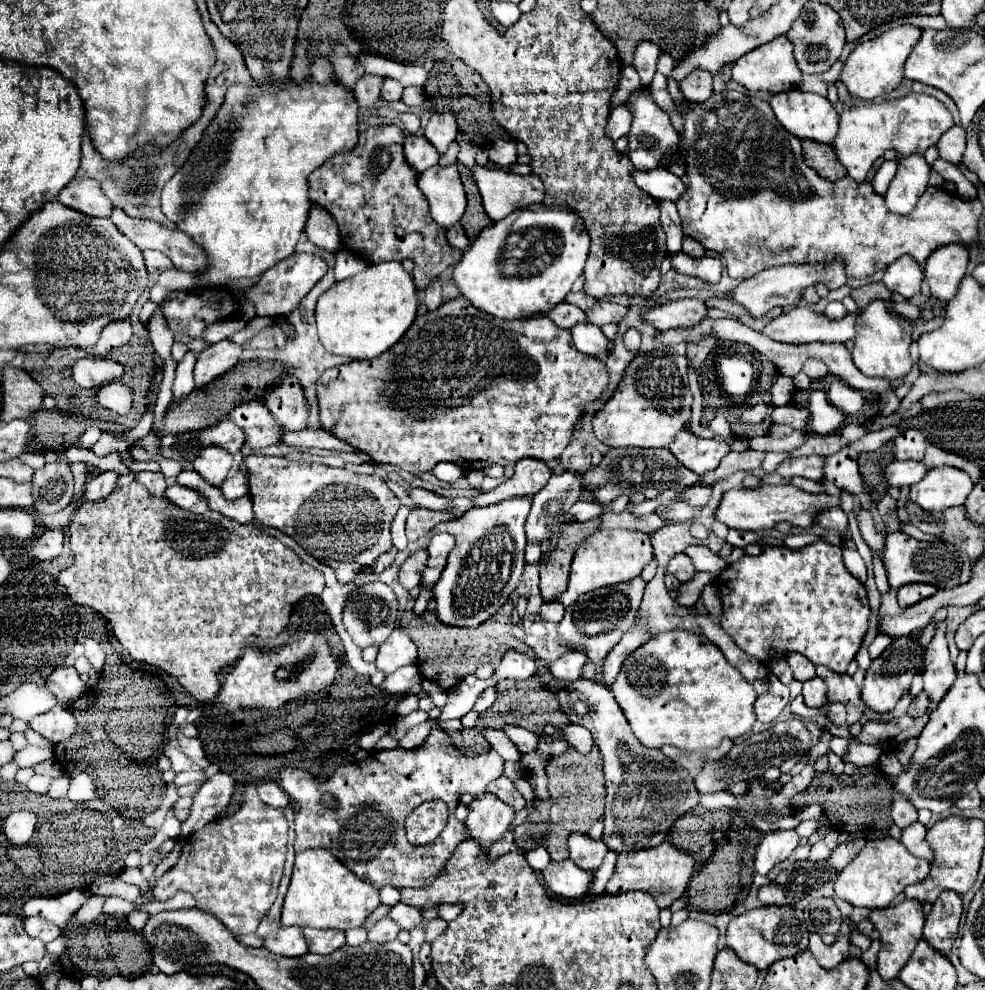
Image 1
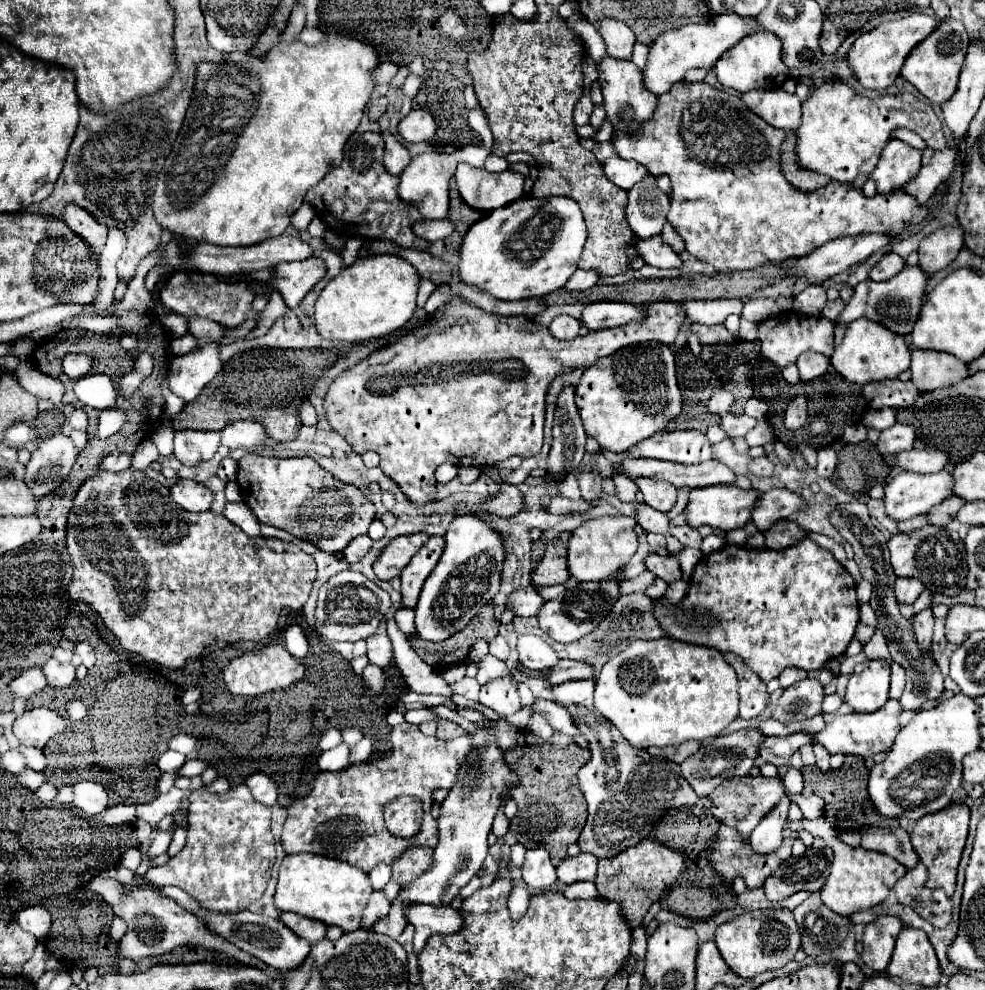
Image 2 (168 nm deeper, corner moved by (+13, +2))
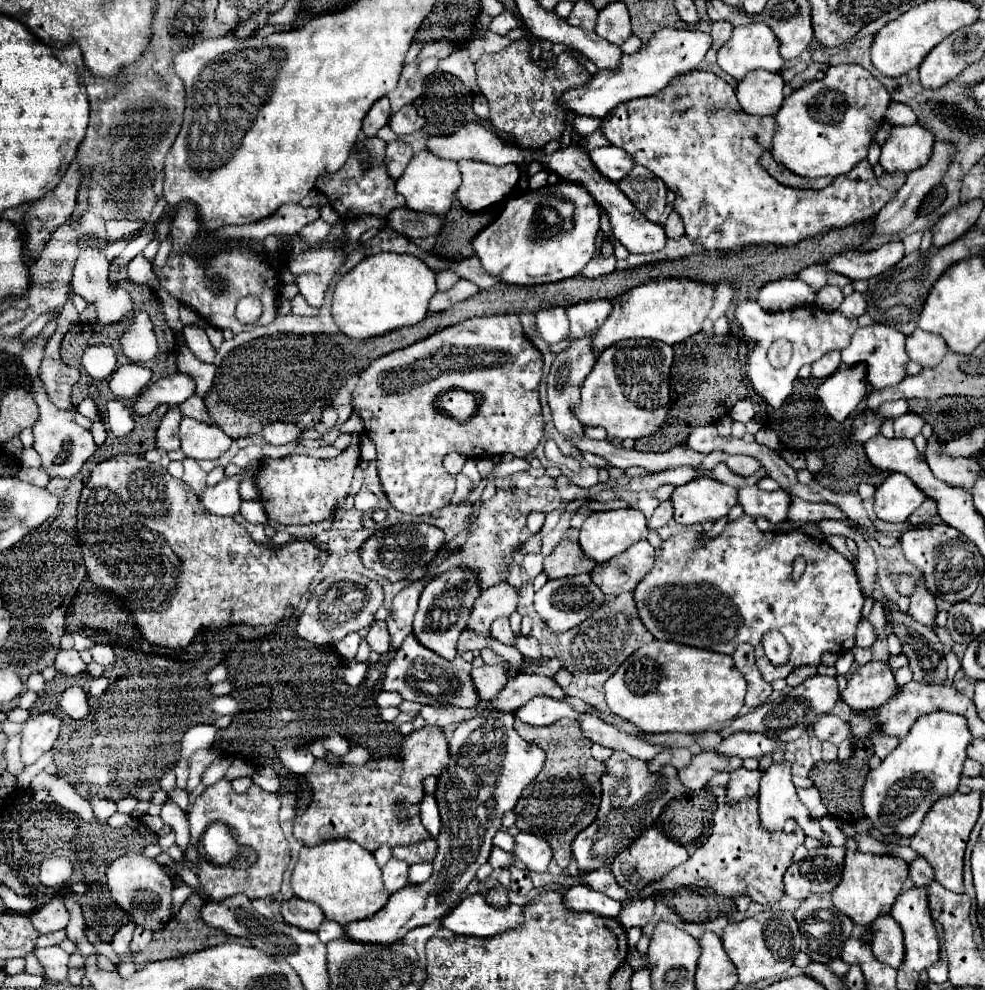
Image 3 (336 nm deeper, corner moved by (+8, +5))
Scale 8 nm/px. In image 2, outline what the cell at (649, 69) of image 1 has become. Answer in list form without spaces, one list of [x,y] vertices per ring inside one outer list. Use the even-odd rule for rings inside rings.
[[[603,19],[599,33],[607,43],[609,57],[619,59],[619,61],[631,61],[635,35],[625,23],[615,21],[615,19]]]

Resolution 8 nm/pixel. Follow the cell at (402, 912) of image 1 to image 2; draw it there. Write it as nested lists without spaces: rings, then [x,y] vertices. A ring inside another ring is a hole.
[[[413,903],[405,907],[405,919],[415,927],[413,951],[416,956],[423,950],[431,935],[455,933],[461,929],[461,917],[451,907]]]

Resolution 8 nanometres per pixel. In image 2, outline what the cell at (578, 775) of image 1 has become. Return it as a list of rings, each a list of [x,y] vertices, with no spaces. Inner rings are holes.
[[[519,731],[515,751],[505,753],[507,767],[519,777],[517,785],[509,787],[519,811],[511,819],[511,835],[527,849],[547,849],[551,863],[557,867],[567,857],[567,847],[579,839],[587,821],[587,803],[579,789],[577,771],[591,759],[589,749],[575,745],[573,737],[555,733],[549,741],[537,739],[527,731]]]

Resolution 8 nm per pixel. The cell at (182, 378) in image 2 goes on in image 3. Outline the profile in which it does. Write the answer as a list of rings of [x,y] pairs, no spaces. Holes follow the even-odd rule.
[[[172,374],[166,378],[160,378],[156,384],[144,388],[136,402],[132,412],[138,416],[146,416],[150,414],[154,408],[168,404],[168,406],[178,406],[182,404],[186,398],[190,398],[194,394],[194,380],[186,374]]]

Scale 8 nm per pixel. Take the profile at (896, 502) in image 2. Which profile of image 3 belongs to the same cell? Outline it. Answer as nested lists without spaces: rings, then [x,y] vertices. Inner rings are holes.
[[[890,474],[874,492],[874,514],[884,522],[906,522],[908,516],[926,500],[908,476]]]

